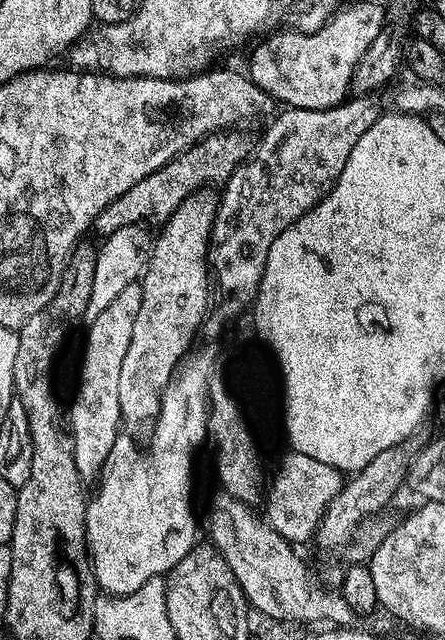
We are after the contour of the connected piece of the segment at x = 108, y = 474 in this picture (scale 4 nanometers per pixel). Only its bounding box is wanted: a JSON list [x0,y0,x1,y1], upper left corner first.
[86,417,197,596]

